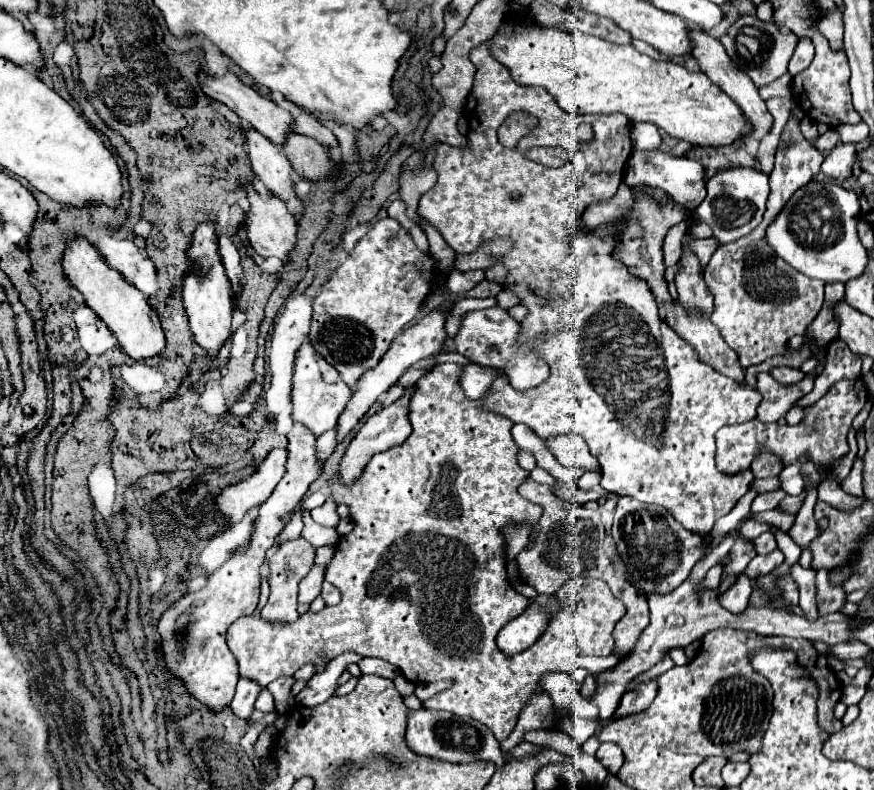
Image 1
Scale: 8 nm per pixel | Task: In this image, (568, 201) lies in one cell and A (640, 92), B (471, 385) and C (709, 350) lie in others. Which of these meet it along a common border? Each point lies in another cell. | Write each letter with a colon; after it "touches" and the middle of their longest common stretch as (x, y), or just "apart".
A: touches (549, 92)
B: touches (489, 385)
C: touches (697, 355)

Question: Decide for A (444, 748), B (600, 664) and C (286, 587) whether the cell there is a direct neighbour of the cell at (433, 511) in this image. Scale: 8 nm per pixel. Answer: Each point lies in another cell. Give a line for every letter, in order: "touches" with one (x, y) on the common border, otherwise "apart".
A: touches (464, 716)
B: touches (589, 655)
C: touches (279, 623)

